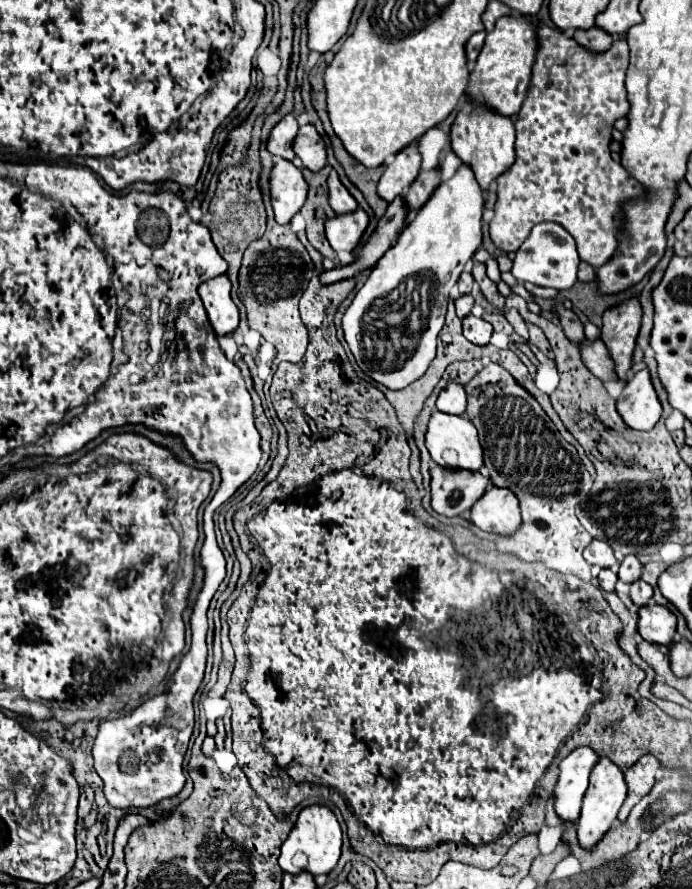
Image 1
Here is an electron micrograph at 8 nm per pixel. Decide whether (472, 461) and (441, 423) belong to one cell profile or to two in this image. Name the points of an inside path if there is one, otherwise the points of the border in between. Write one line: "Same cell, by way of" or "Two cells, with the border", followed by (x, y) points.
Same cell, by way of (462, 441)

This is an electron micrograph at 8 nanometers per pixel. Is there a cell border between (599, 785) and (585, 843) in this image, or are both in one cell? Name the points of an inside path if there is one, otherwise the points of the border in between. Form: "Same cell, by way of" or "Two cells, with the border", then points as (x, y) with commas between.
Same cell, by way of (584, 838)

